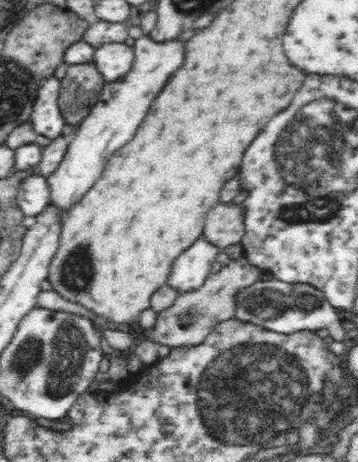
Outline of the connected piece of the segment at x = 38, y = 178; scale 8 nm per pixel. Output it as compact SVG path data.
M33 174L18 187L17 203L26 216L37 215L51 200L48 176Z

